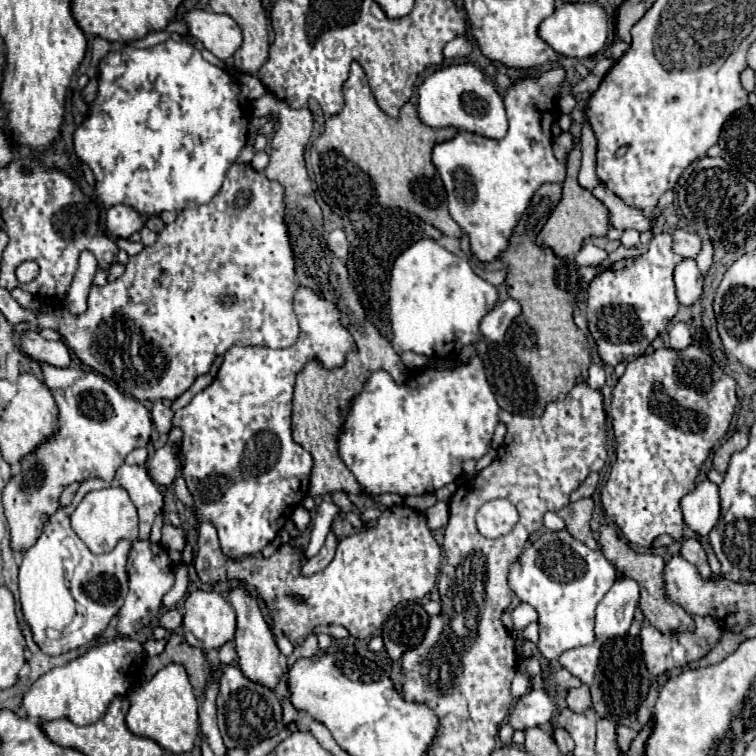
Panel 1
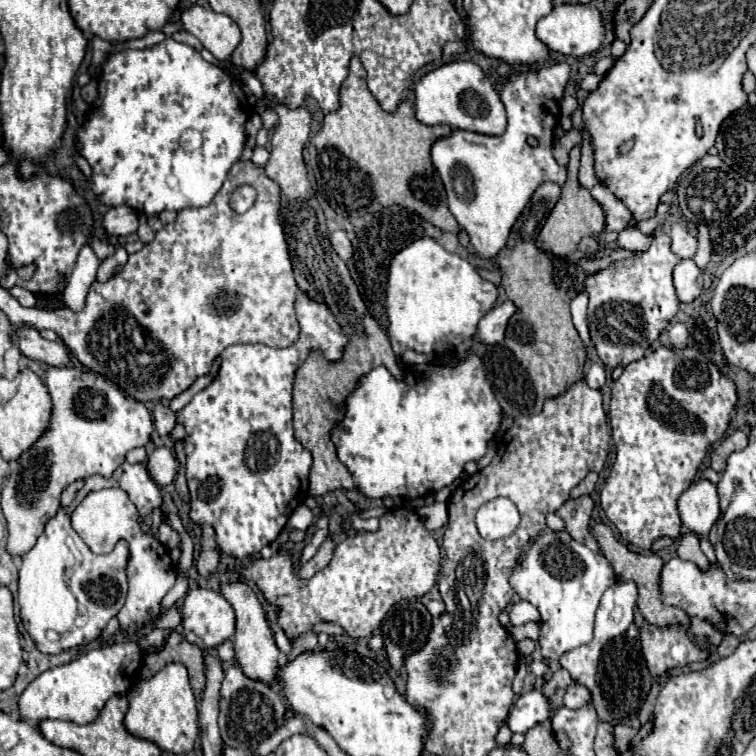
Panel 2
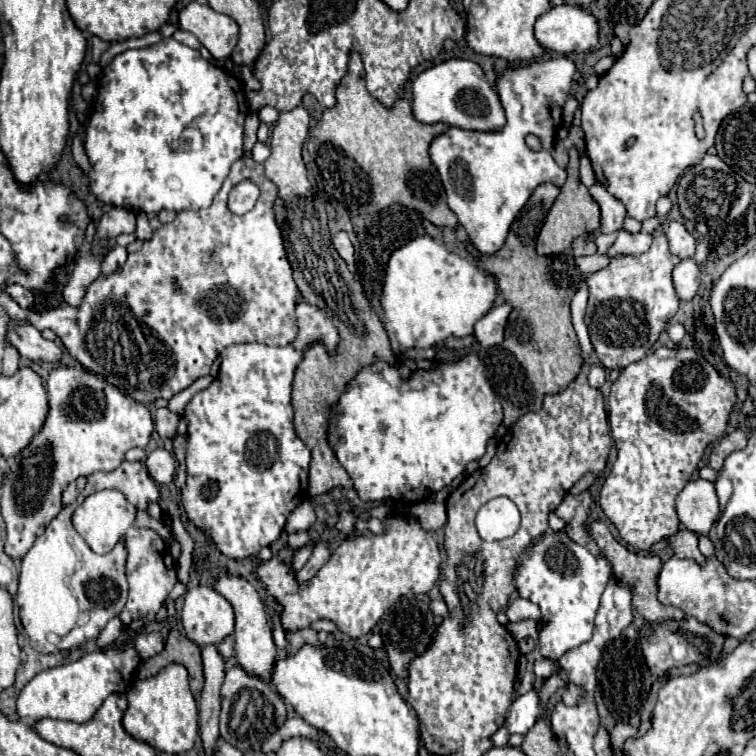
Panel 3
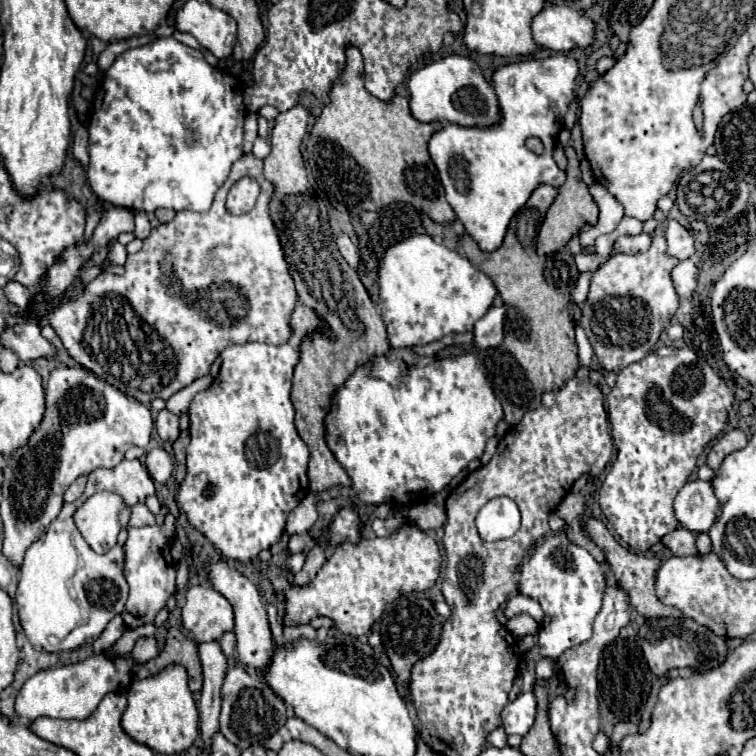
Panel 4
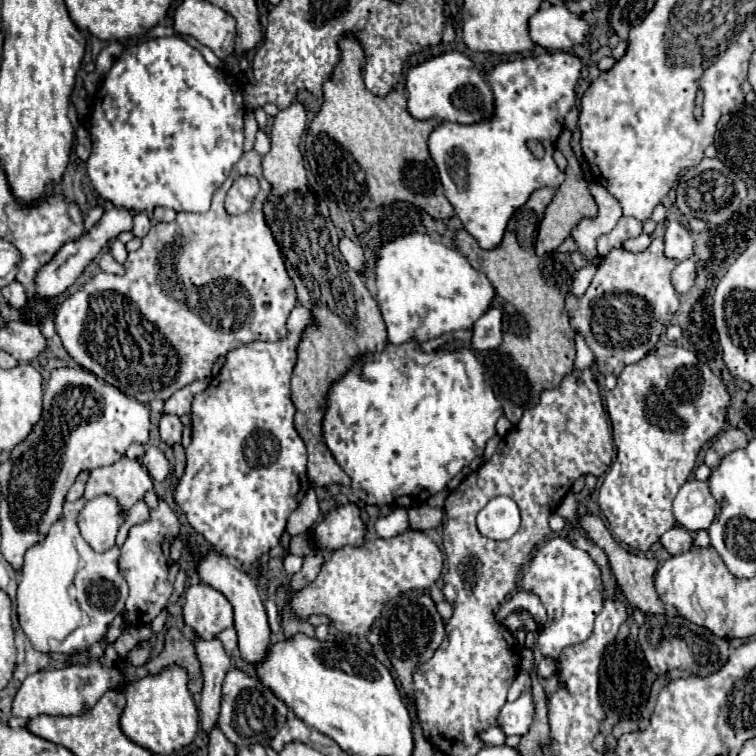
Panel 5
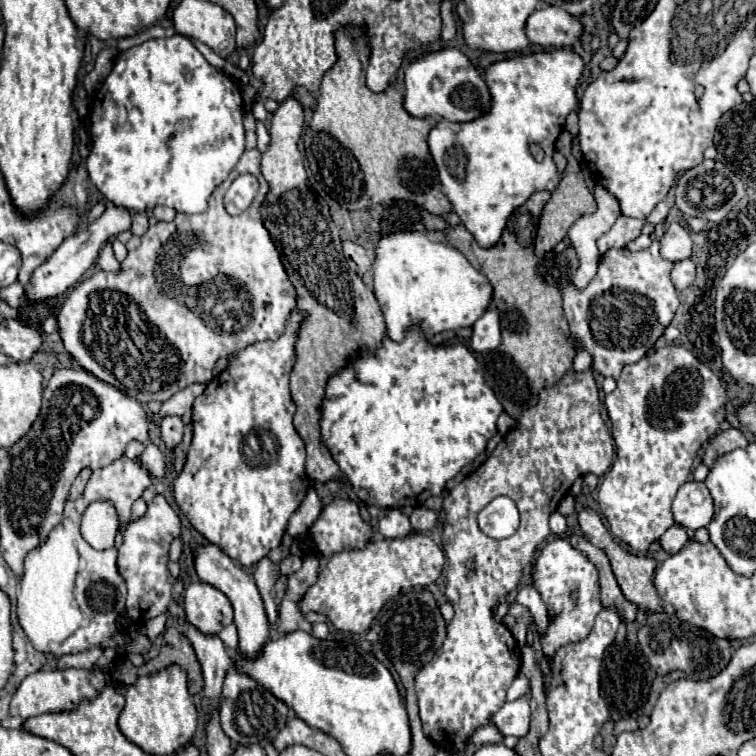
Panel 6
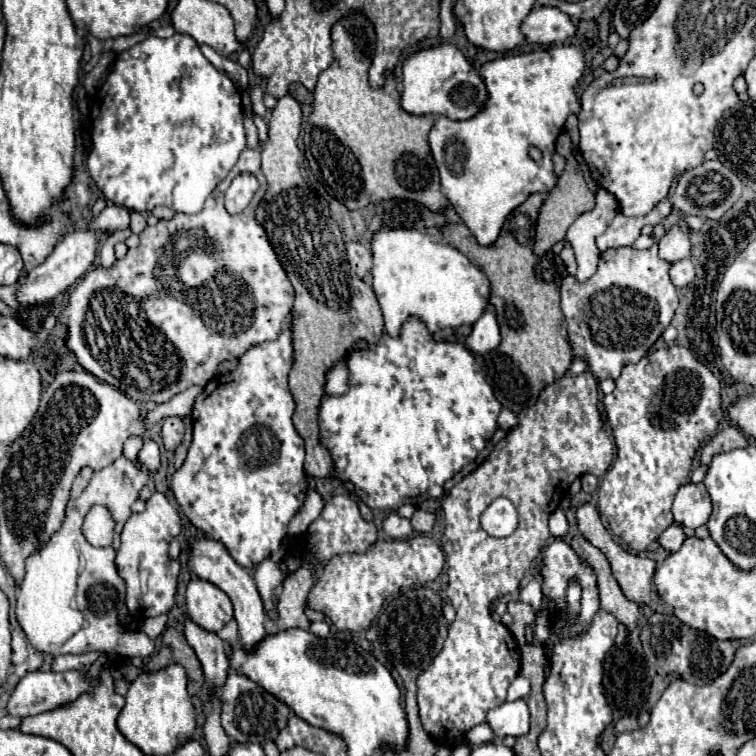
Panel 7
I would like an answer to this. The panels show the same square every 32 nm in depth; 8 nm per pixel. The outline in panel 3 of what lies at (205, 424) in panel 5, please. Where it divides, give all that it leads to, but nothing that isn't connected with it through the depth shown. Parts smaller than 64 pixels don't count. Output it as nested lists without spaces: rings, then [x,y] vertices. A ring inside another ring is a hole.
[[[302,300],[296,304],[296,326],[298,334],[292,344],[286,346],[266,346],[258,342],[228,346],[220,354],[222,366],[218,378],[206,390],[198,392],[184,412],[184,416],[188,418],[188,476],[186,488],[180,492],[180,502],[188,514],[188,520],[196,528],[200,528],[224,556],[234,560],[254,558],[264,546],[274,544],[284,530],[288,514],[308,494],[310,450],[296,436],[292,424],[292,378],[296,366],[302,360],[304,350],[310,344],[324,342],[334,354],[334,346],[340,338],[326,312]]]

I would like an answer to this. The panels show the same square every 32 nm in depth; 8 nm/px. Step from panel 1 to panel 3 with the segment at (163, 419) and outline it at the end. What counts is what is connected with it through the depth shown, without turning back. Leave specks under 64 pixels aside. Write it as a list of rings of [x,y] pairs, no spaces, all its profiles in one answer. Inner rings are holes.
[[[158,408],[154,416],[154,426],[160,438],[174,438],[178,426],[178,414],[170,412],[168,408]]]

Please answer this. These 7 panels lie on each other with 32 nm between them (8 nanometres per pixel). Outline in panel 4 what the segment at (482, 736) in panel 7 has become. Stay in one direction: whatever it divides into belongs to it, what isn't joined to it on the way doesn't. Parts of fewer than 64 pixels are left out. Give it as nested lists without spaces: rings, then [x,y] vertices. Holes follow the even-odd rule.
[[[494,728],[492,732],[488,732],[488,736],[486,736],[486,742],[490,744],[490,746],[498,746],[498,748],[502,748],[502,746],[506,746],[506,732],[504,732],[504,728]]]

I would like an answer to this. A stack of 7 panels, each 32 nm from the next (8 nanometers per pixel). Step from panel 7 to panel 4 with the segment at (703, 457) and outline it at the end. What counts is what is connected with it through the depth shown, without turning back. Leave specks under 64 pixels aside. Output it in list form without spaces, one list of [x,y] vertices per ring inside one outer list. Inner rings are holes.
[[[742,430],[724,432],[724,434],[714,442],[714,446],[710,448],[708,458],[706,458],[706,464],[708,464],[712,470],[718,470],[720,464],[722,464],[722,460],[724,460],[730,452],[744,448],[746,442],[748,442],[748,438],[746,438],[746,434],[744,434]]]

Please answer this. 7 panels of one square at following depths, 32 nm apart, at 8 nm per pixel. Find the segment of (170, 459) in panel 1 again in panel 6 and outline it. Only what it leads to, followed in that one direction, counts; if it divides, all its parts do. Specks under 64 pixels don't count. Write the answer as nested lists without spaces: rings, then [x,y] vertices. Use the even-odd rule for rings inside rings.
[[[146,444],[144,452],[140,454],[140,464],[152,474],[152,476],[164,476],[164,456],[162,452],[158,450],[156,444]]]

